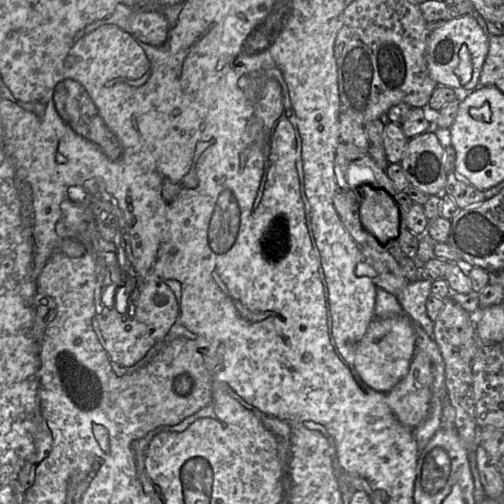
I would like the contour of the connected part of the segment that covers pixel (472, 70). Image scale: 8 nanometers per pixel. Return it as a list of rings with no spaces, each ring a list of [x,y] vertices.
[[[473,15],[448,20],[431,31],[426,48],[427,68],[431,78],[437,85],[454,89],[476,89],[480,85],[480,73],[489,51],[489,35],[483,31]]]

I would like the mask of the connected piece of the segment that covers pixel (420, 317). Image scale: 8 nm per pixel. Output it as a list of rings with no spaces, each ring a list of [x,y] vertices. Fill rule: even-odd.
[[[431,280],[409,282],[397,295],[401,307],[413,323],[417,323],[434,339],[434,321],[427,315],[426,301],[431,295]]]

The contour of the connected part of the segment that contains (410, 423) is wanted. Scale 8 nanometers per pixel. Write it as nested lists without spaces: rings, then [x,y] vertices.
[[[415,346],[407,375],[386,393],[386,402],[395,417],[411,430],[420,425],[427,415],[432,381],[430,359]]]

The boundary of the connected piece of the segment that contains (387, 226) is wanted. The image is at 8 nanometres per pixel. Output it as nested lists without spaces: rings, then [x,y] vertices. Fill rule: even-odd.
[[[364,187],[360,220],[363,227],[381,243],[399,236],[400,209],[396,201],[381,188]]]

